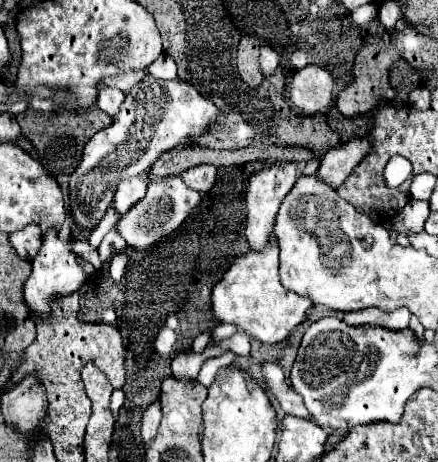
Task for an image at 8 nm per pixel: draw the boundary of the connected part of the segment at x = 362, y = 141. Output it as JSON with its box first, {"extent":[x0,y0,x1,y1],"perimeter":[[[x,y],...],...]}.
{"extent":[317,137,371,189],"perimeter":[[[351,137],[347,143],[329,149],[323,159],[321,167],[317,171],[317,177],[331,183],[335,189],[349,177],[351,169],[361,163],[361,159],[369,153],[371,145],[367,137]]]}

